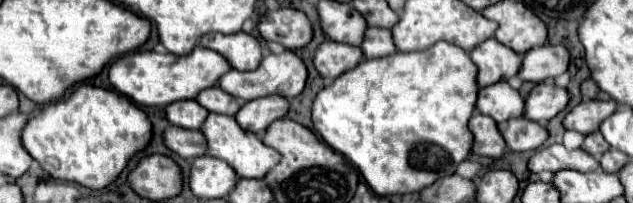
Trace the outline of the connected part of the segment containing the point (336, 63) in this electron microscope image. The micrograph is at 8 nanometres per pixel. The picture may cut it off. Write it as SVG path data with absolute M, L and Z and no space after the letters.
M324 41L314 55L314 67L324 79L336 79L340 73L354 69L362 61L364 53L360 47L344 45L336 41Z

